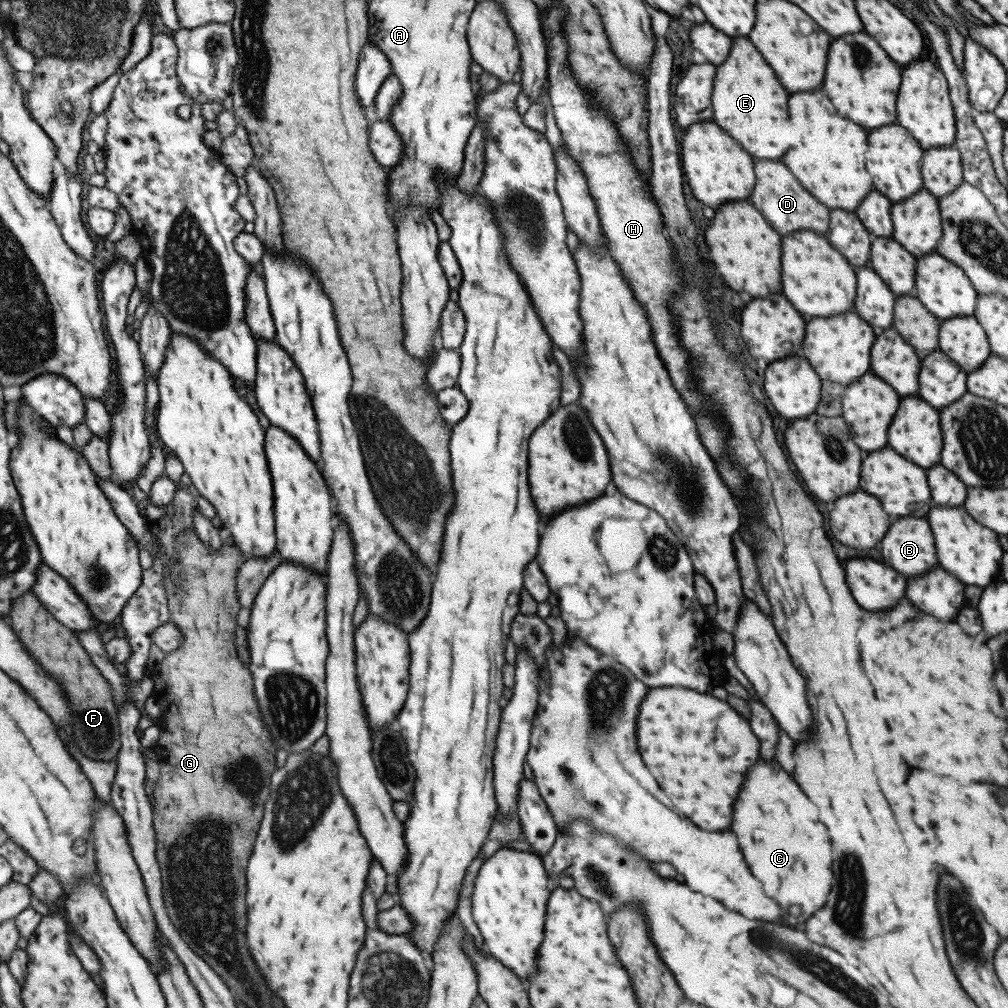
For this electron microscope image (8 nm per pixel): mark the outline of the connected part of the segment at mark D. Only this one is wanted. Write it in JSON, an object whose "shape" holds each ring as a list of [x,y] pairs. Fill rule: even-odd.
{"shape":[[[753,160],[752,164],[754,185],[747,200],[761,212],[761,216],[764,216],[779,236],[791,234],[795,230],[809,229],[819,234],[826,232],[829,209],[819,204],[779,160]]]}

